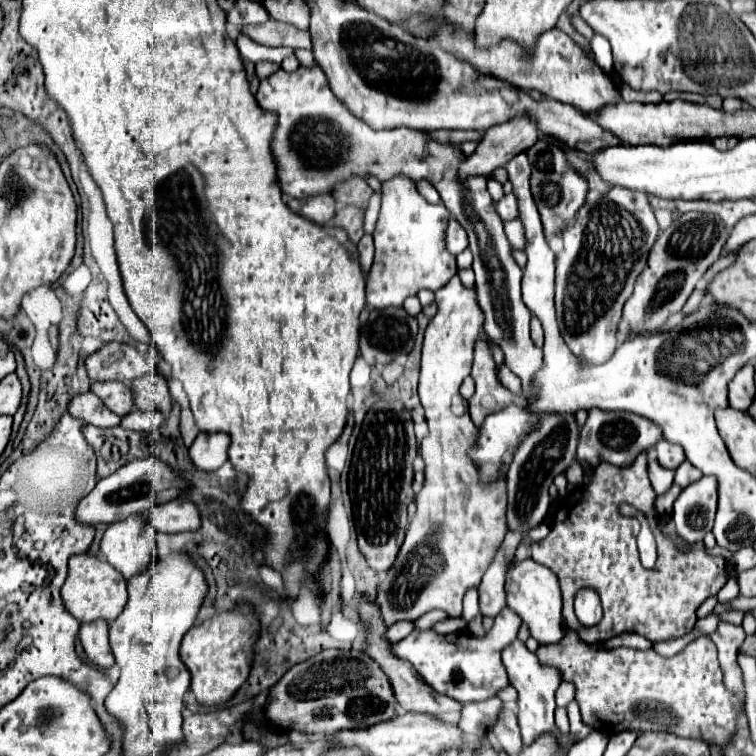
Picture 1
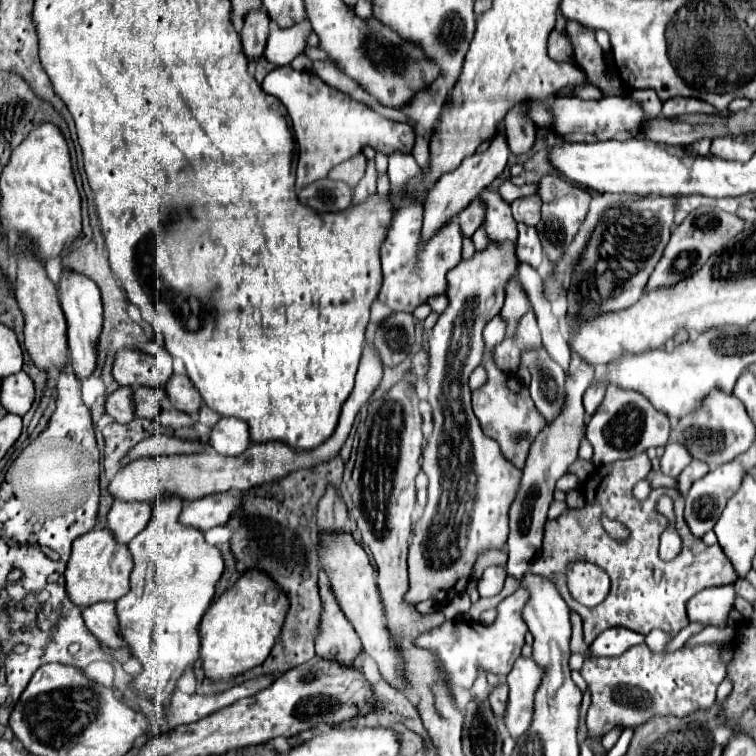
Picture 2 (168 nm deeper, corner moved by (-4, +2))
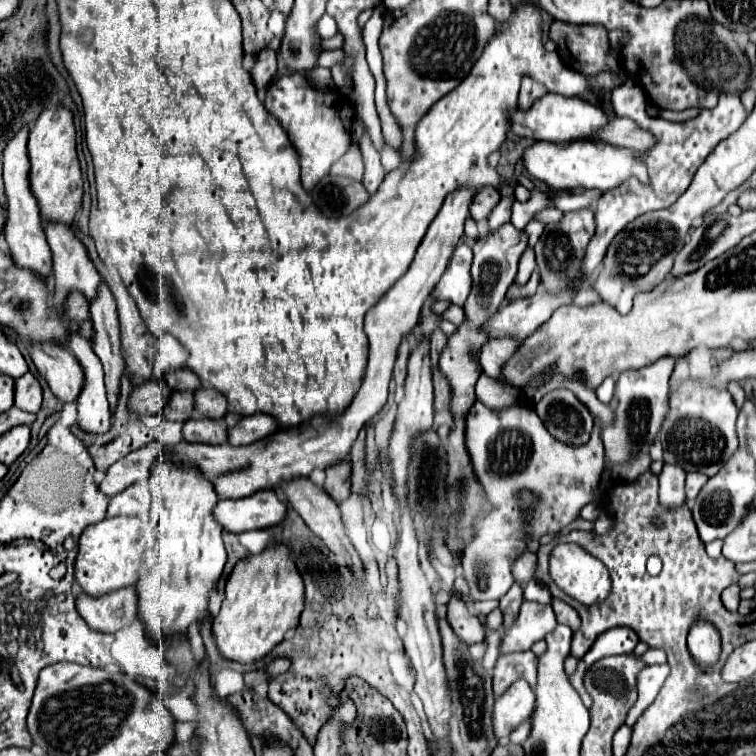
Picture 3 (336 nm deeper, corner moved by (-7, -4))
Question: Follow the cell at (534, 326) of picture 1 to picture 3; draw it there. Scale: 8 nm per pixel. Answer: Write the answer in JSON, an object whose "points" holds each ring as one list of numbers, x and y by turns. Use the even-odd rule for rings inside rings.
{"points":[[491,339,491,341,487,341,481,349,481,355,479,355,481,367,485,367,485,373,489,377,497,379,503,363,517,351,517,345,519,345,519,341,515,341,515,339]]}

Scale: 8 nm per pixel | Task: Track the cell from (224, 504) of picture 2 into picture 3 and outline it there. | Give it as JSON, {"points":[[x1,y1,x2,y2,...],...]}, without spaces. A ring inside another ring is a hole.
{"points":[[275,489,257,491,243,499,219,501,213,515,231,533,267,529,281,523,287,505,277,497]]}

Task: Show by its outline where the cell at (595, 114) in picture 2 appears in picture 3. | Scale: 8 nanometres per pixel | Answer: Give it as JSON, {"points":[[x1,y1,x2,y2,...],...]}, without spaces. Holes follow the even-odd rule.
{"points":[[543,95,539,97,527,111,513,111,513,127,511,133,519,137,529,137,535,141,575,141,575,139,589,139,595,129,603,127,609,119,613,119,613,113,605,113,599,105,583,101,579,97,565,97,565,95]]}

